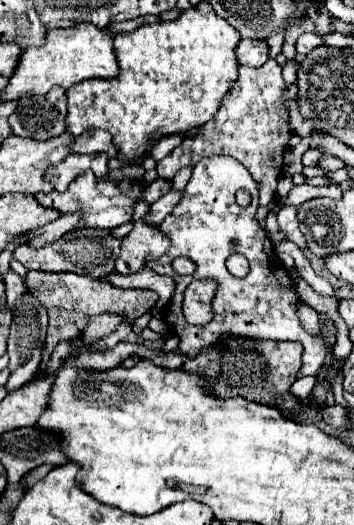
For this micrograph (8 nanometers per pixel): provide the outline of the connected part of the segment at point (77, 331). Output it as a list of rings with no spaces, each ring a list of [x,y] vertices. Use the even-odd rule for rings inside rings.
[[[28,271],[26,277],[28,291],[48,309],[48,339],[42,353],[42,361],[50,359],[54,347],[60,341],[72,341],[82,337],[84,327],[88,325],[90,317],[100,313],[116,313],[126,317],[128,321],[138,319],[148,309],[152,309],[158,301],[158,295],[150,289],[118,289],[104,279],[96,279],[90,275],[76,275],[76,273],[44,273],[44,271]]]

